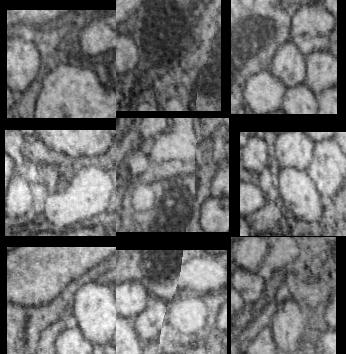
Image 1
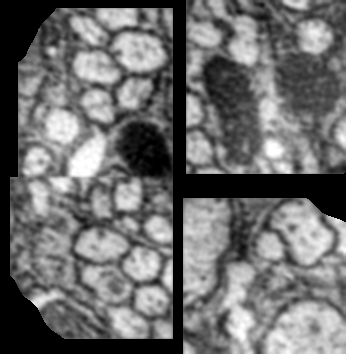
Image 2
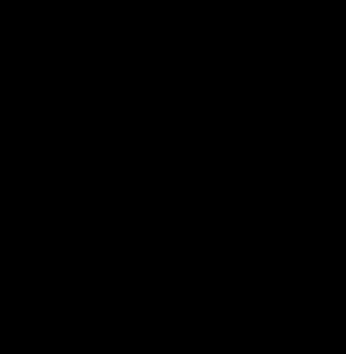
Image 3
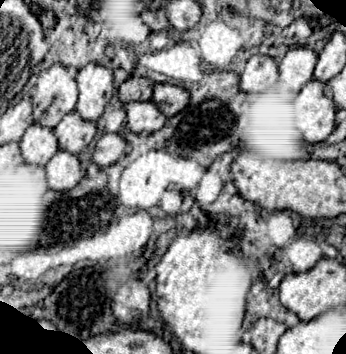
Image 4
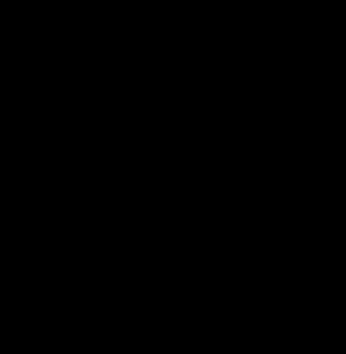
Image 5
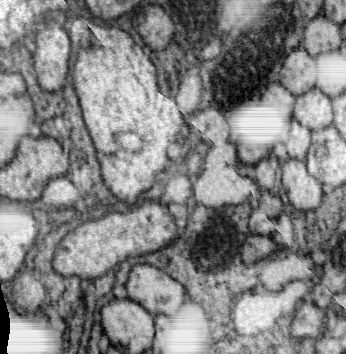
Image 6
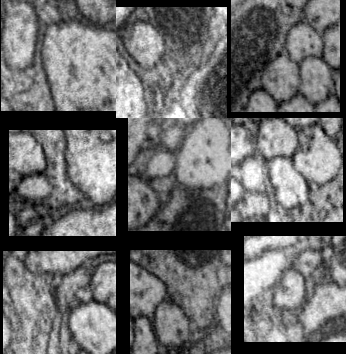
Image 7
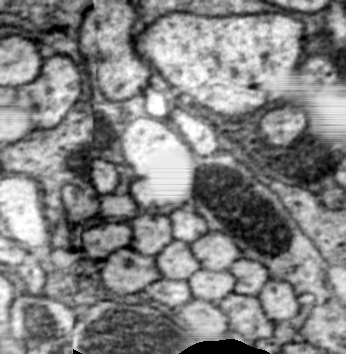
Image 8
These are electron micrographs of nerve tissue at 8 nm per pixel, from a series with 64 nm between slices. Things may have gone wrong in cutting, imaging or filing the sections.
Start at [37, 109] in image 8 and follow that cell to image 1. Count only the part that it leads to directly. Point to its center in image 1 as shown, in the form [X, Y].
[128, 299]

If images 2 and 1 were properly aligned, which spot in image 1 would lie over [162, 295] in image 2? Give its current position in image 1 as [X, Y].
[290, 102]

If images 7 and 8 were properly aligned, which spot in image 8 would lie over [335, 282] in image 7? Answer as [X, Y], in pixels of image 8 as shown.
[7, 293]

